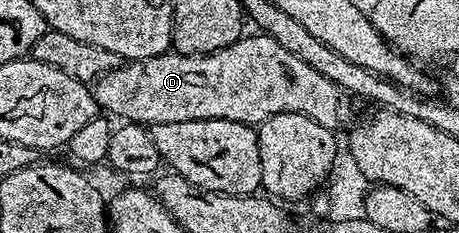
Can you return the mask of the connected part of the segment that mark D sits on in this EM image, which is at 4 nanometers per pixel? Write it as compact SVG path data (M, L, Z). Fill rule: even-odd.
M263 33L254 35L253 39L241 37L237 43L226 45L226 49L218 49L209 55L165 53L158 57L125 62L117 71L104 75L96 82L96 104L101 112L117 120L141 125L195 119L225 119L259 125L278 113L298 113L318 121L318 125L322 125L327 131L336 133L339 132L339 127L347 128L353 122L352 95L330 78L318 73L318 70L311 68L301 58L287 52L270 36Z

